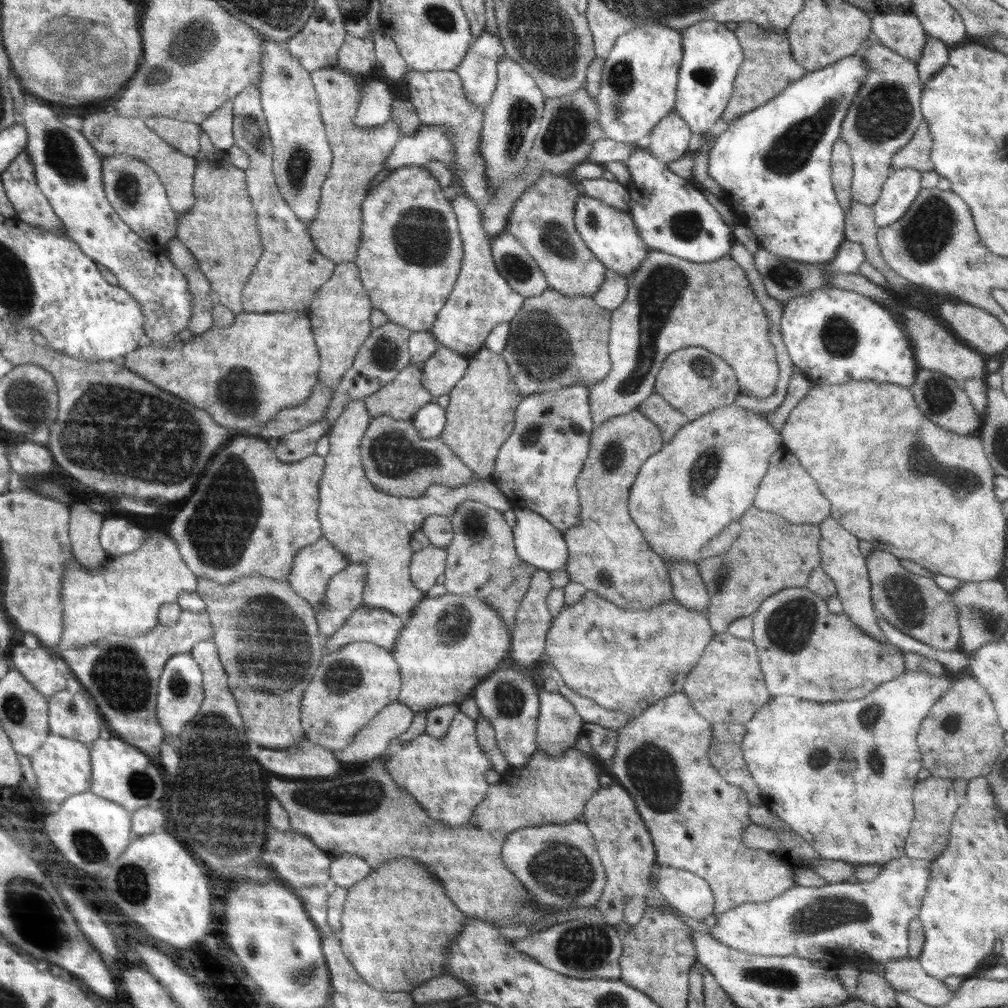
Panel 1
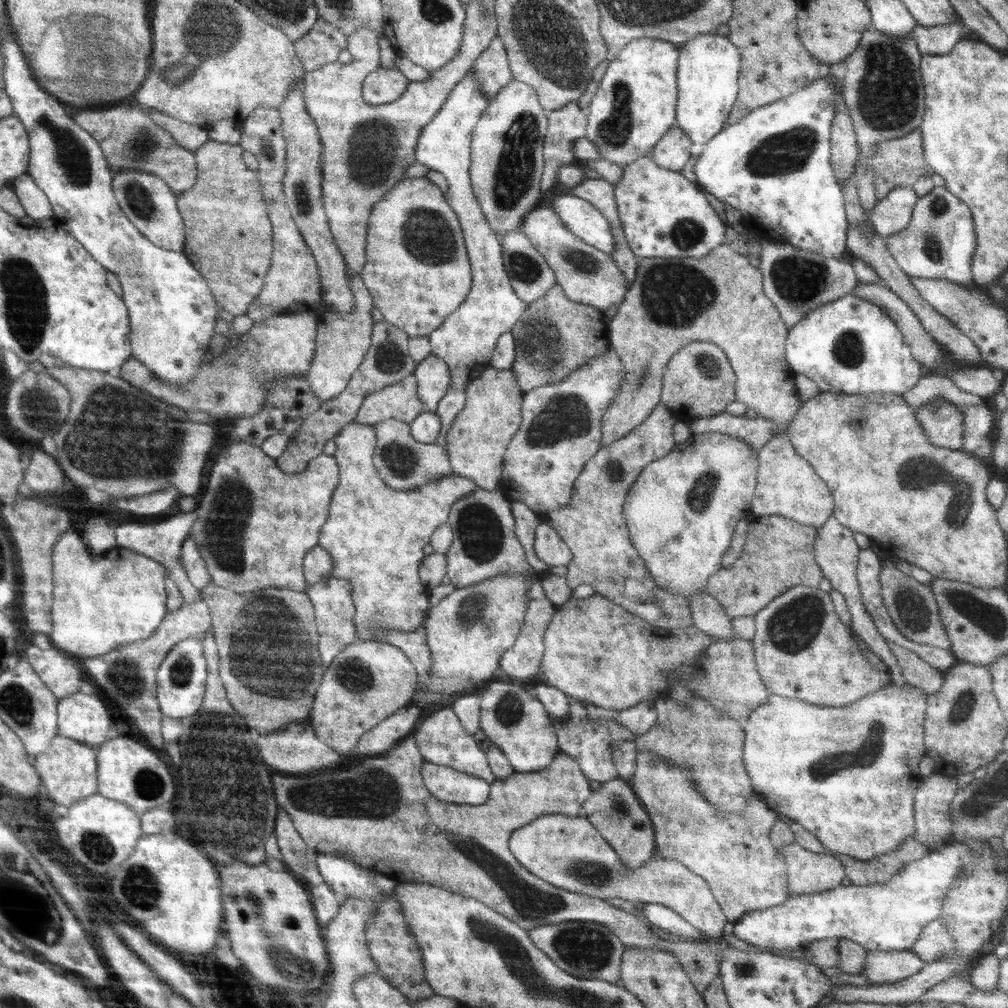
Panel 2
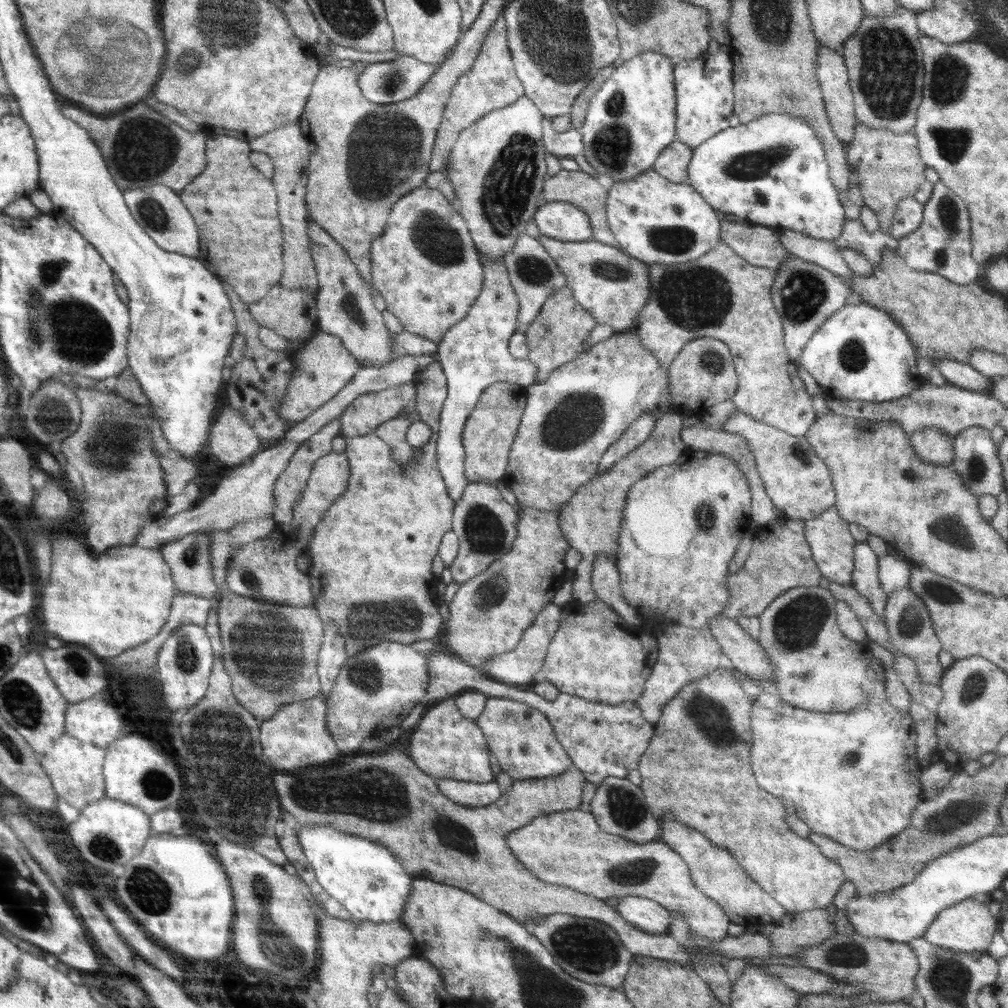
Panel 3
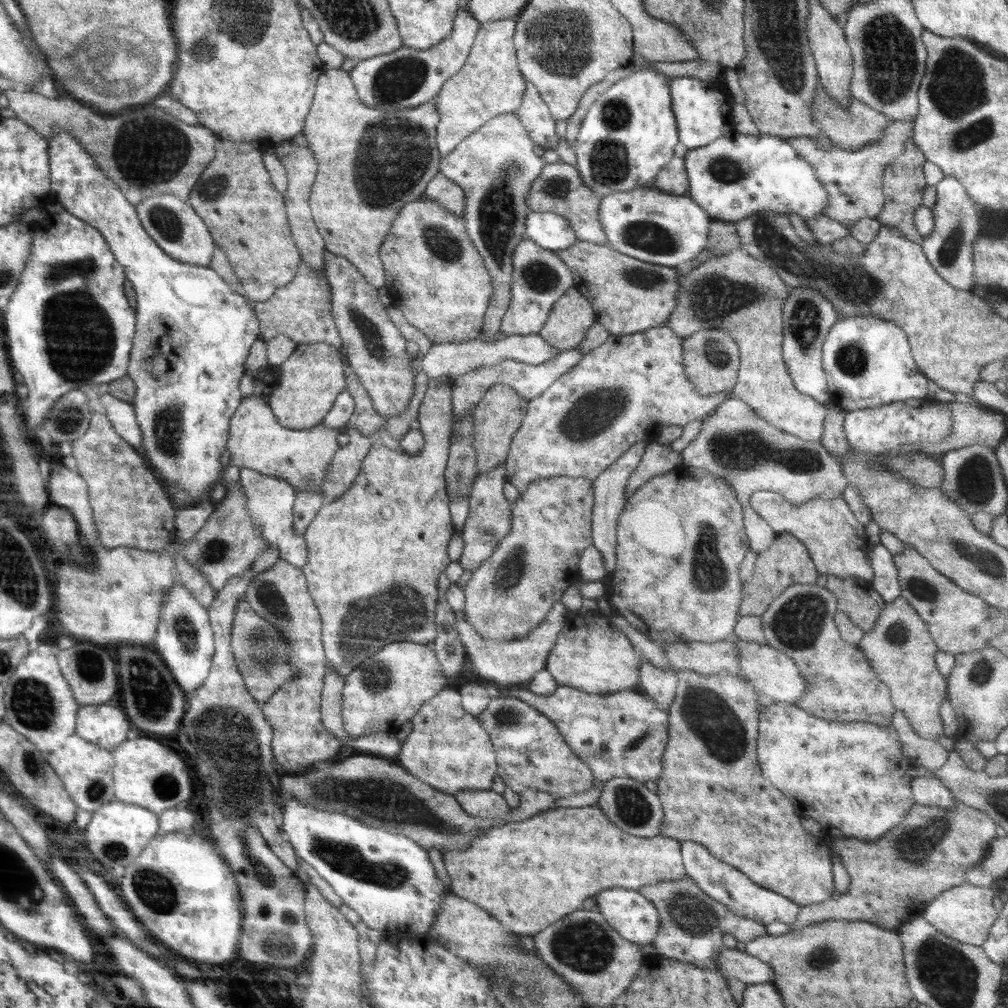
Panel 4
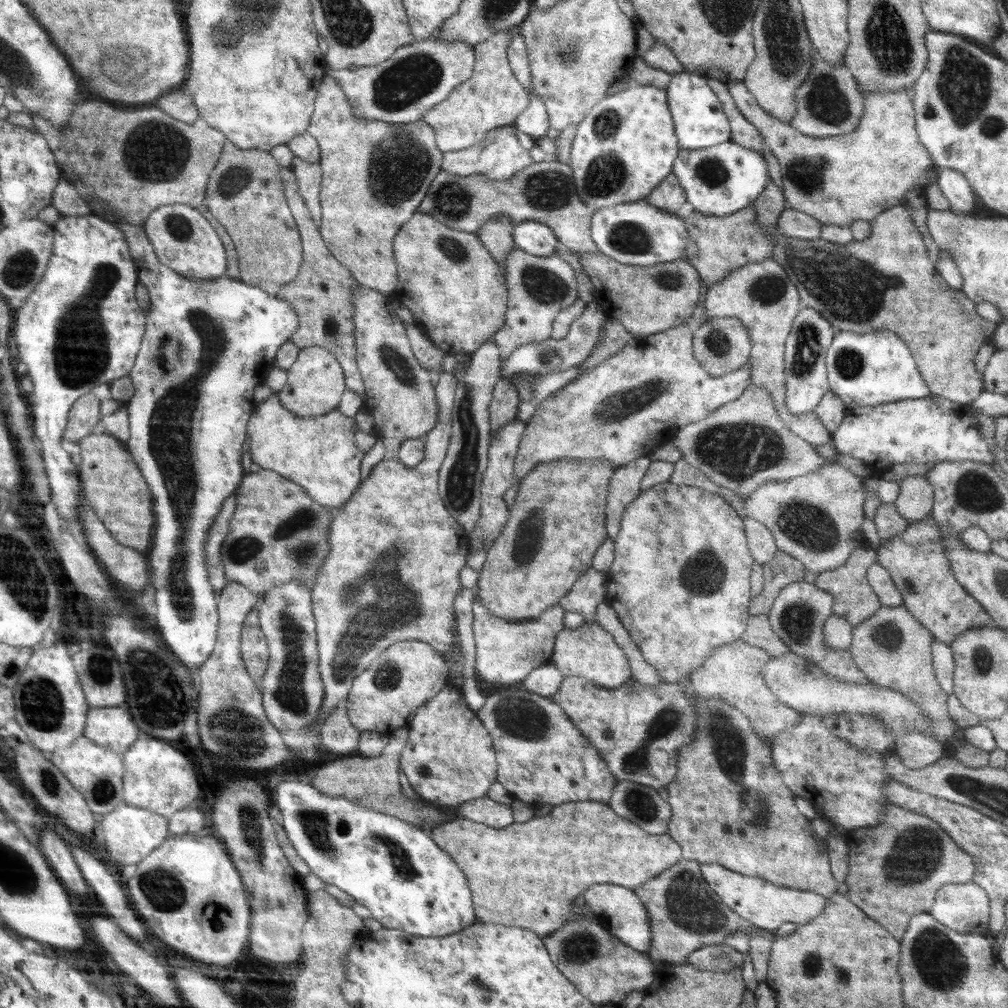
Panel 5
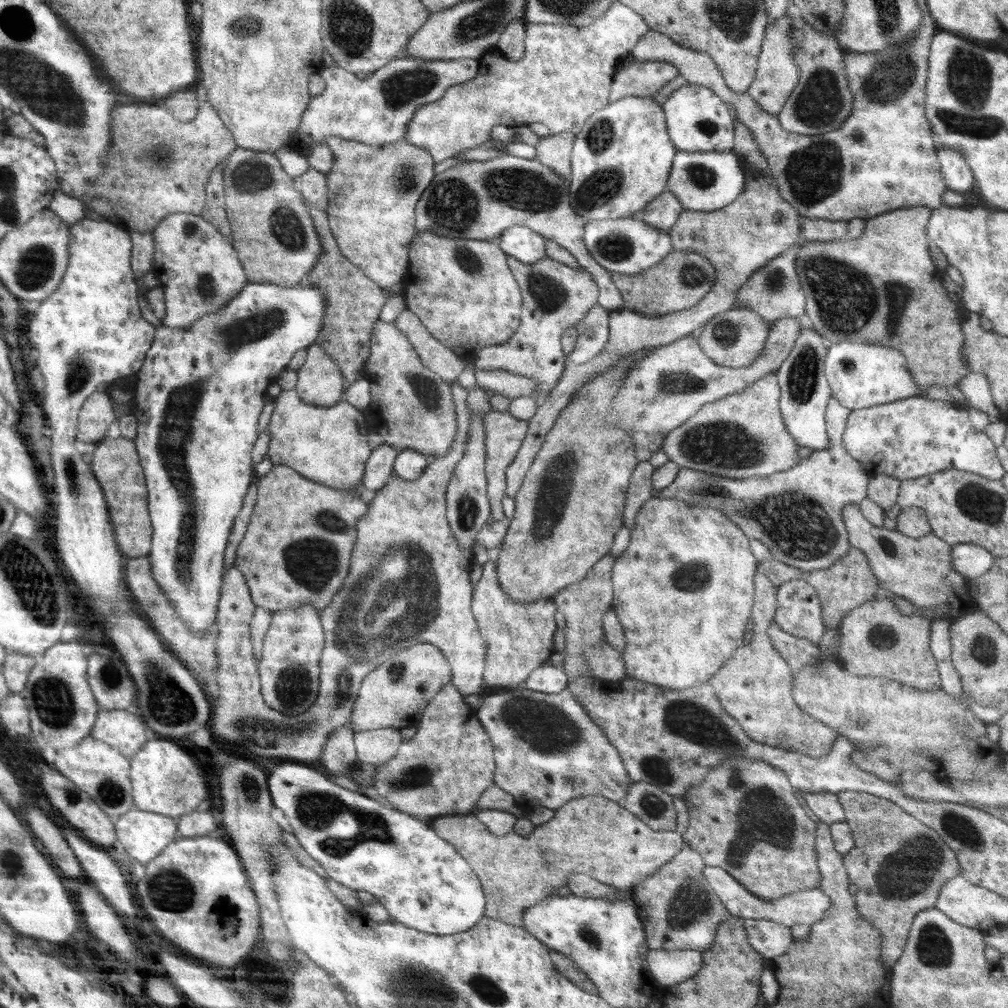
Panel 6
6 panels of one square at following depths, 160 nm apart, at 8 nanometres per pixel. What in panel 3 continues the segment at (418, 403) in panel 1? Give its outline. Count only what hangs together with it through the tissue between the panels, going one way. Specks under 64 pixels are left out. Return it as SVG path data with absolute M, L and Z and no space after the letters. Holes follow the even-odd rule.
M411 381L379 390L377 393L371 392L357 396L339 416L343 436L356 437L374 433L377 426L400 415L408 415L409 419L416 417L416 395L415 383Z

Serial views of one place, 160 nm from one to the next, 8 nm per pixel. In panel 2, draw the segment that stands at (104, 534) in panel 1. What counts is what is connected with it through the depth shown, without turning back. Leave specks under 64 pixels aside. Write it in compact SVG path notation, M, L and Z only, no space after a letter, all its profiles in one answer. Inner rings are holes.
M196 511L182 512L177 515L172 515L164 521L151 525L142 525L140 523L119 523L116 527L115 540L116 546L126 548L136 554L142 554L151 560L158 561L168 571L170 579L172 579L180 593L182 594L183 603L192 604L201 600L201 592L190 582L186 572L181 566L180 549L188 537L193 524L197 517Z

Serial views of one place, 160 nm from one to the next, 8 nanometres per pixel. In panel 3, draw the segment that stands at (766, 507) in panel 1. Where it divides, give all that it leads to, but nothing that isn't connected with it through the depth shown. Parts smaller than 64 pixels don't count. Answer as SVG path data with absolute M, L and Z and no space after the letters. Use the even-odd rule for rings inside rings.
M738 409L721 426L727 432L737 432L743 436L755 458L766 494L786 516L794 520L814 520L822 514L822 510L835 506L837 496L831 472L806 437L792 436L779 428L758 422Z

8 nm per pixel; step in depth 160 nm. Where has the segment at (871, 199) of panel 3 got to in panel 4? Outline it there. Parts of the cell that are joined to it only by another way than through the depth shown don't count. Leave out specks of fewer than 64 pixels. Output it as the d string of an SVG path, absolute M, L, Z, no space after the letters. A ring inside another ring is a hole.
M822 87L816 90L816 98L814 98L811 111L814 124L818 125L820 131L833 142L834 146L839 146L849 151L865 147L872 141L882 140L884 134L886 134L886 128L890 124L886 115L875 111L872 107L866 106L866 104L862 104L860 100L856 100L854 97L850 97L850 106L846 108L838 106L838 102L832 100L832 97L828 96ZM913 140L905 142L903 154L897 156L893 164L889 164L885 168L882 186L884 207L882 207L881 214L877 217L882 225L897 228L905 236L906 240L919 245L922 244L924 237L918 232L914 224L914 215L915 210L923 206L922 194L927 184L924 180L922 168L926 161L923 152Z

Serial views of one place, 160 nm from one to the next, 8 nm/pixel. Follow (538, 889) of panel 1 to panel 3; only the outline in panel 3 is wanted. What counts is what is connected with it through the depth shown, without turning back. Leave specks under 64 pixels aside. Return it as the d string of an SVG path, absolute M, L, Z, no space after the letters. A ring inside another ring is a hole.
M585 806L538 816L526 826L509 832L506 844L525 867L544 882L571 888L576 892L602 900L632 895L644 897L661 904L669 911L678 911L689 924L691 932L695 932L700 937L704 936L704 938L718 942L728 934L728 924L730 924L728 916L718 902L714 902L696 888L689 868L679 854L676 854L662 839L638 844L623 839L622 836L604 832Z

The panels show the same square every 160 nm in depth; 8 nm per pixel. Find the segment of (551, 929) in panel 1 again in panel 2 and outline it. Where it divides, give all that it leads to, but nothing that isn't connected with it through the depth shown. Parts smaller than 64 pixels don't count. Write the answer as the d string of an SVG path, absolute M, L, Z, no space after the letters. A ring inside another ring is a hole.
M564 921L527 931L532 942L564 972L584 980L605 980L614 985L621 980L622 941L603 924L590 921Z

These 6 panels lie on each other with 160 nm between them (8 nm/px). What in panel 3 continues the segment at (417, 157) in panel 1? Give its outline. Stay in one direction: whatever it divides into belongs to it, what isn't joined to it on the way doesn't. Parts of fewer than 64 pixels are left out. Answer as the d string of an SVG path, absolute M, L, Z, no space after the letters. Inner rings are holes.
M479 252L479 257L485 282L482 292L466 316L444 333L436 350L436 360L442 365L447 378L447 397L440 413L436 443L437 467L444 479L448 496L455 503L461 500L468 483L464 470L463 428L482 392L495 382L509 382L525 389L537 382L535 365L528 360L515 359L509 351L509 339L518 330L519 302L504 261L499 256L489 258L483 252Z

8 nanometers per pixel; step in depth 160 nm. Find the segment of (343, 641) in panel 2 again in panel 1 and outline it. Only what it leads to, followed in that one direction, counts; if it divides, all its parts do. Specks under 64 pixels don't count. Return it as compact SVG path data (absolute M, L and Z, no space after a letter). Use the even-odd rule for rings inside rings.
M348 564L330 578L325 588L324 610L315 614L323 640L337 632L362 605L365 580L366 567L358 564Z

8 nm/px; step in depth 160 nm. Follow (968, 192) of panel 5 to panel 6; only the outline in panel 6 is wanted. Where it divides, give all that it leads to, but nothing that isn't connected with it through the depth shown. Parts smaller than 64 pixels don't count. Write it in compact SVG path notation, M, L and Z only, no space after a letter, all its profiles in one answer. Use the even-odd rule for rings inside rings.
M950 147L937 149L937 157L947 188L962 196L967 195L975 185L970 165L965 162L957 150Z

